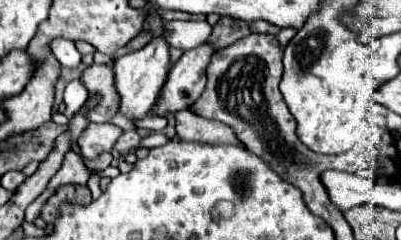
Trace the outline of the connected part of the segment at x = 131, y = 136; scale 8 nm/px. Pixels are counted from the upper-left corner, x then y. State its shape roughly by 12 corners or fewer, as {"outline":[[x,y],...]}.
{"outline":[[136,130],[122,132],[116,140],[118,152],[138,148],[140,136]]}

